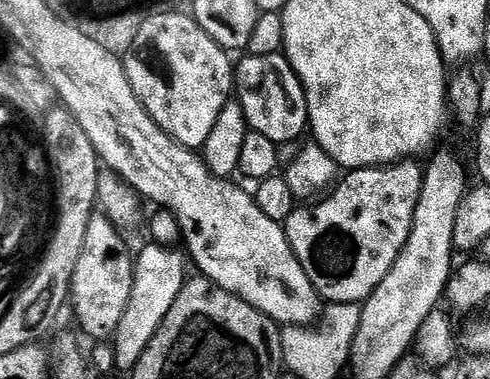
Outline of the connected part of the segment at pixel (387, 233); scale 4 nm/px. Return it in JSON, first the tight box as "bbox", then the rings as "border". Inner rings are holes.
{"bbox":[286,158,422,304],"border":[[[405,158],[391,166],[357,167],[349,171],[345,175],[349,176],[344,181],[341,179],[323,197],[325,200],[321,204],[316,204],[313,208],[297,207],[291,218],[286,221],[292,252],[298,258],[302,270],[306,270],[306,278],[310,278],[310,282],[317,288],[321,301],[329,304],[359,304],[367,300],[373,290],[388,277],[410,238],[410,230],[418,206],[422,168],[416,163],[415,159]],[[328,230],[344,230],[350,236],[354,236],[358,242],[356,270],[346,280],[340,282],[332,282],[328,278],[318,276],[312,270],[312,262],[310,262],[310,248]]]}

